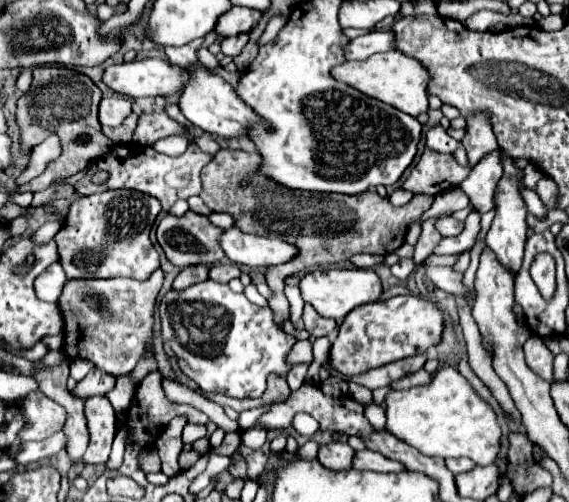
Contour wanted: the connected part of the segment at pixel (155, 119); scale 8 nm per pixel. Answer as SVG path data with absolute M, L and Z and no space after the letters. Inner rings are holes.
M164 111L162 113L150 113L140 115L138 127L134 131L134 143L138 145L152 145L154 141L168 137L168 135L184 135L188 141L194 141L194 137L188 133L188 129L174 119L170 119Z

